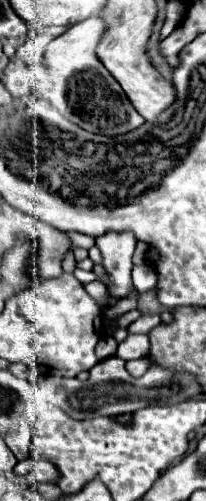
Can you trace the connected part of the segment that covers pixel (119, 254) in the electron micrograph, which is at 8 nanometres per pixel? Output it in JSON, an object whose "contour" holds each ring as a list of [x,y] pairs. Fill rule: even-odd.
{"contour":[[[105,232],[95,238],[95,246],[103,254],[103,268],[109,274],[109,296],[125,298],[133,288],[131,256],[135,250],[133,232]]]}

